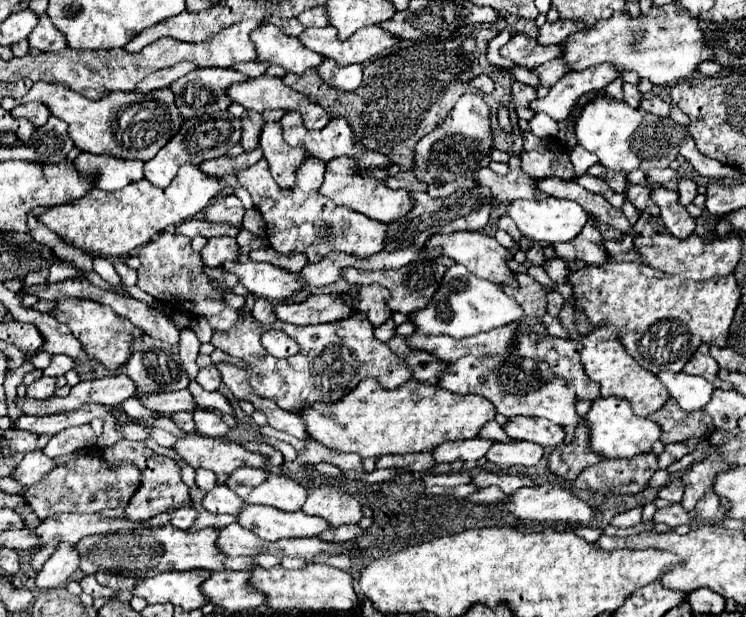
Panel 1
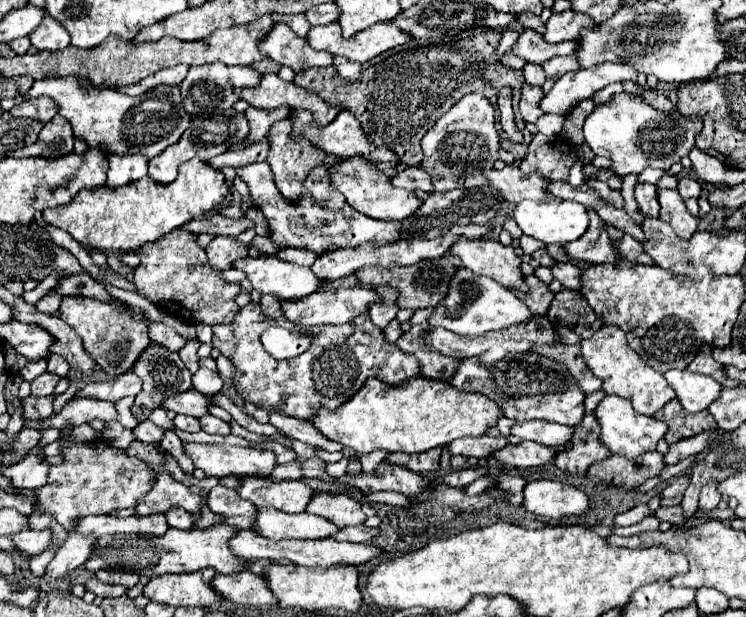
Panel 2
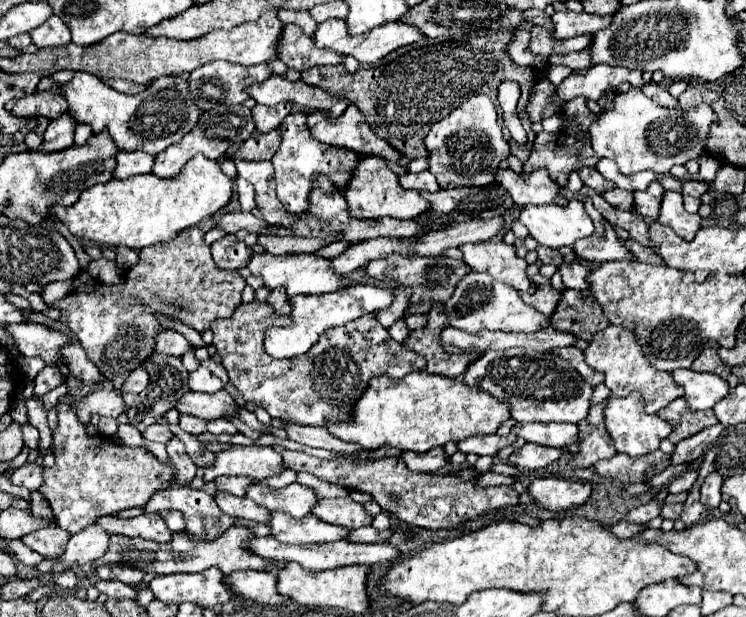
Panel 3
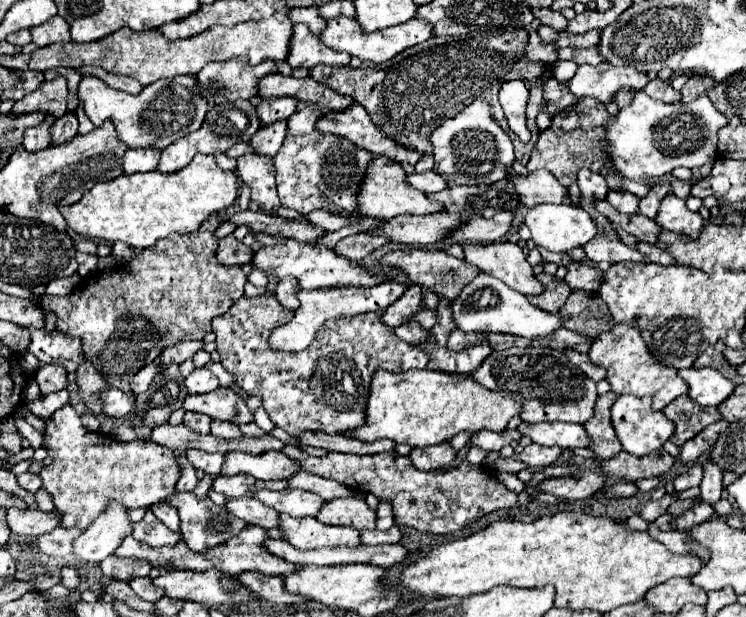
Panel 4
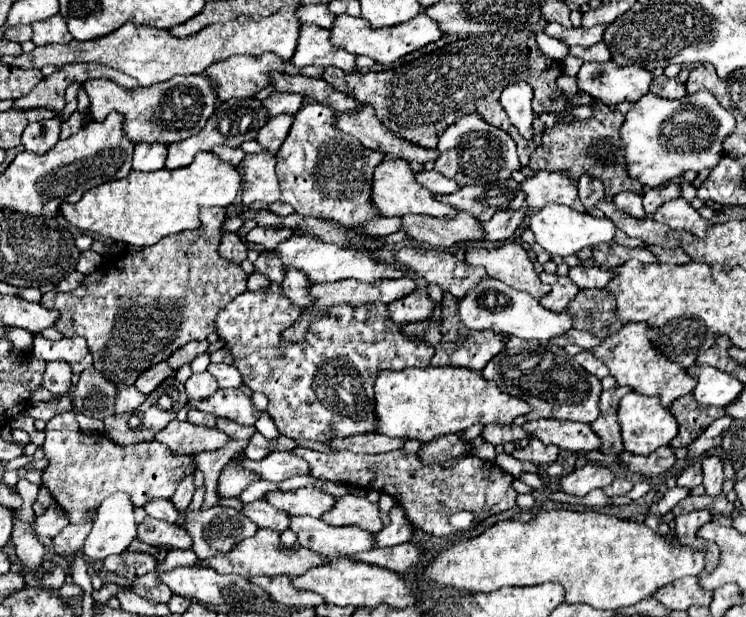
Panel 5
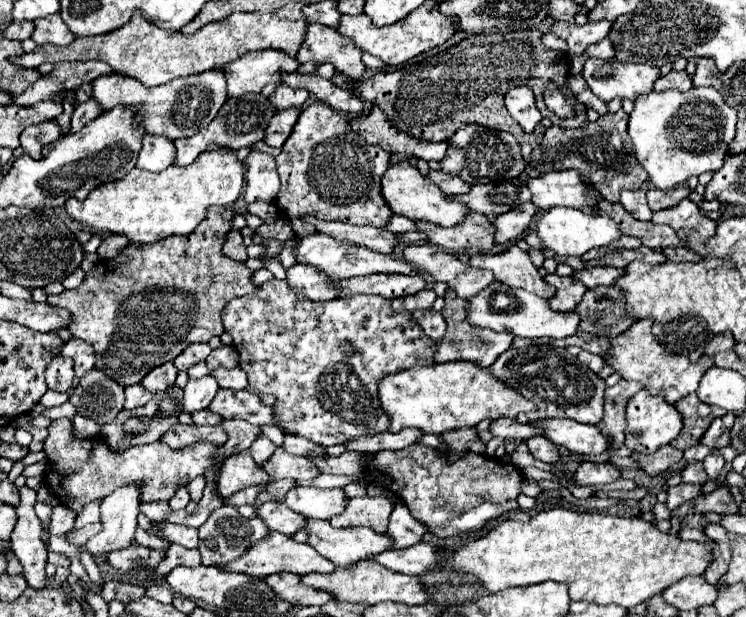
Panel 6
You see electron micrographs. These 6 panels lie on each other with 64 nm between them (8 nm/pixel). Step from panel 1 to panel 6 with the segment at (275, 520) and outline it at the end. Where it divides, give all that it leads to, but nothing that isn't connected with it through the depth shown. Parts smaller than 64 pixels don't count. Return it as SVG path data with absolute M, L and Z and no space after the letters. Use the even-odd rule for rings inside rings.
M312 520L306 530L310 534L308 544L312 544L336 566L354 566L360 560L372 558L386 550L394 550L394 542L390 536L376 534L370 528L336 530L330 526L330 522Z

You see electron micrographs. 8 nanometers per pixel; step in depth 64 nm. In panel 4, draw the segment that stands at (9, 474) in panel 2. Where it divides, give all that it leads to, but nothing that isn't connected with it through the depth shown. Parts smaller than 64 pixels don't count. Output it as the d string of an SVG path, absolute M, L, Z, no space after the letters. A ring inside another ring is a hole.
M30 472L20 474L20 476L18 476L18 484L20 484L20 488L28 490L30 494L36 494L36 492L42 488L42 480L40 480L40 476L30 474Z

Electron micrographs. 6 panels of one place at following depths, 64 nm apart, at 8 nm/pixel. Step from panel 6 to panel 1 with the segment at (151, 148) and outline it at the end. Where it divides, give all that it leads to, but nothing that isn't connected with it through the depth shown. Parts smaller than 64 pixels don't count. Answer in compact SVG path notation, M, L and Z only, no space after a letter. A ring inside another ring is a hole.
M82 152L76 158L76 168L82 174L88 174L94 178L94 186L102 190L120 190L140 178L144 178L142 170L144 162L140 160L122 160L112 156L96 156Z

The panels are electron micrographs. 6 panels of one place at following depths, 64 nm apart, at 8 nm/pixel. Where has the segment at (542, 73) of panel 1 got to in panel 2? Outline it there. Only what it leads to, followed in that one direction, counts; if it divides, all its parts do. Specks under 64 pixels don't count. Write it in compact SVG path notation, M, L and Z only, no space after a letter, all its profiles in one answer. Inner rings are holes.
M570 54L570 56L554 56L552 60L546 60L542 68L544 68L546 76L560 78L562 74L566 74L570 70L580 70L580 64L578 64L576 54Z

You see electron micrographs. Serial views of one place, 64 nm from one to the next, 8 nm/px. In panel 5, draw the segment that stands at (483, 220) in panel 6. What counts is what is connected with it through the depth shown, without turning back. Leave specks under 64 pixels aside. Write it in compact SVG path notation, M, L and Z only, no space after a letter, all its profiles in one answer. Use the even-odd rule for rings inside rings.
M460 212L456 220L432 220L430 216L402 218L402 232L416 242L424 242L434 248L452 248L462 242L482 242L484 228L480 226L480 220L470 212Z

